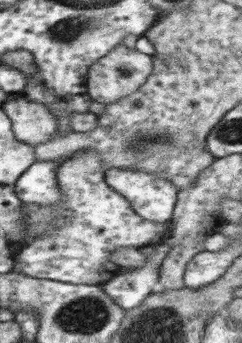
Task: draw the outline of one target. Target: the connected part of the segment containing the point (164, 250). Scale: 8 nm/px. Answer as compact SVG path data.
M160 243L146 258L143 269L139 267L139 271L133 269L130 273L119 272L115 278L103 282L100 286L119 307L125 310L140 306L144 299L155 291L159 283L160 267L167 253L169 253L169 245Z

